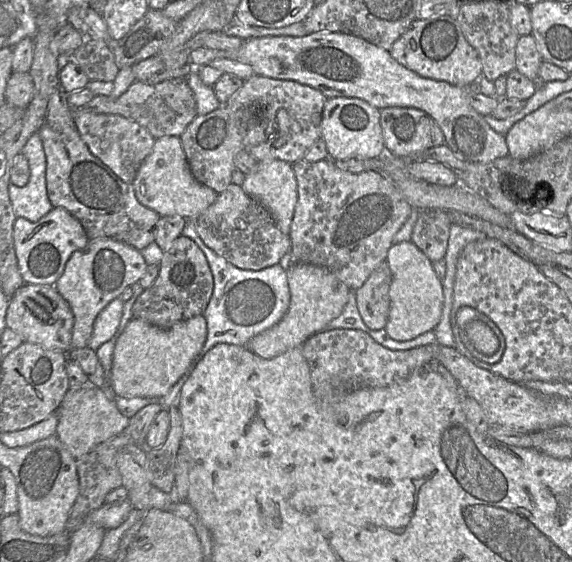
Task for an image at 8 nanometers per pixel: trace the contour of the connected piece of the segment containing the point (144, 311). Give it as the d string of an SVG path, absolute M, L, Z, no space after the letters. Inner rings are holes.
M180 235L160 262L159 273L151 287L143 289L132 307L133 318L160 328L203 315L213 293L214 281L207 258L190 238Z

